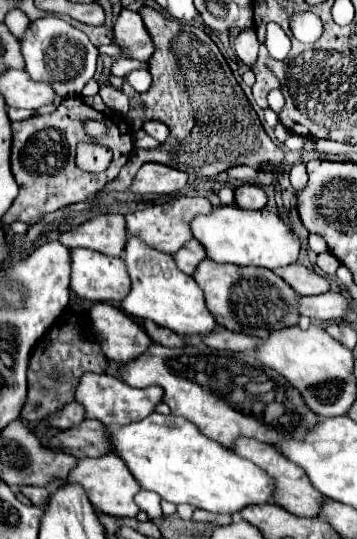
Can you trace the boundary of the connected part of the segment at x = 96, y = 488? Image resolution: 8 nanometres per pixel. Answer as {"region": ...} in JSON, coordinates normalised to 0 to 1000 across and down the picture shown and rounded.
{"region":[[[300,840],[272,852],[249,852],[249,848],[221,852],[204,874],[193,878],[193,885],[182,889],[182,896],[227,900],[272,952],[294,952],[317,959],[378,959],[389,952],[389,941],[378,937],[373,922],[395,904],[384,892],[373,892],[373,881],[356,874],[350,859],[317,840]]]}

